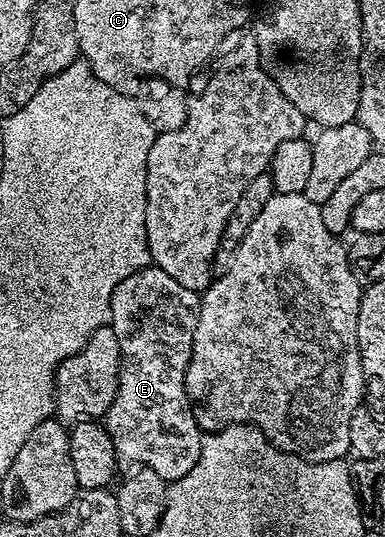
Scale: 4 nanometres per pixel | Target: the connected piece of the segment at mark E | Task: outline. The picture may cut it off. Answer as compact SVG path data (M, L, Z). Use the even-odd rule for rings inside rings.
M153 265L141 267L134 271L112 293L110 302L110 323L116 333L116 341L120 341L120 373L118 388L109 409L104 416L106 432L112 437L112 445L122 460L130 451L170 451L170 463L149 463L146 467L156 474L162 471L160 478L173 481L184 477L193 469L202 453L203 428L199 416L190 402L190 398L178 399L178 367L188 369L188 361L192 353L192 337L198 320L199 292L184 289L180 281L168 277L164 269ZM174 403L182 403L182 411L186 412L186 463L182 463L182 447L174 447L178 439L182 439L182 431L178 431L178 423L174 423Z

